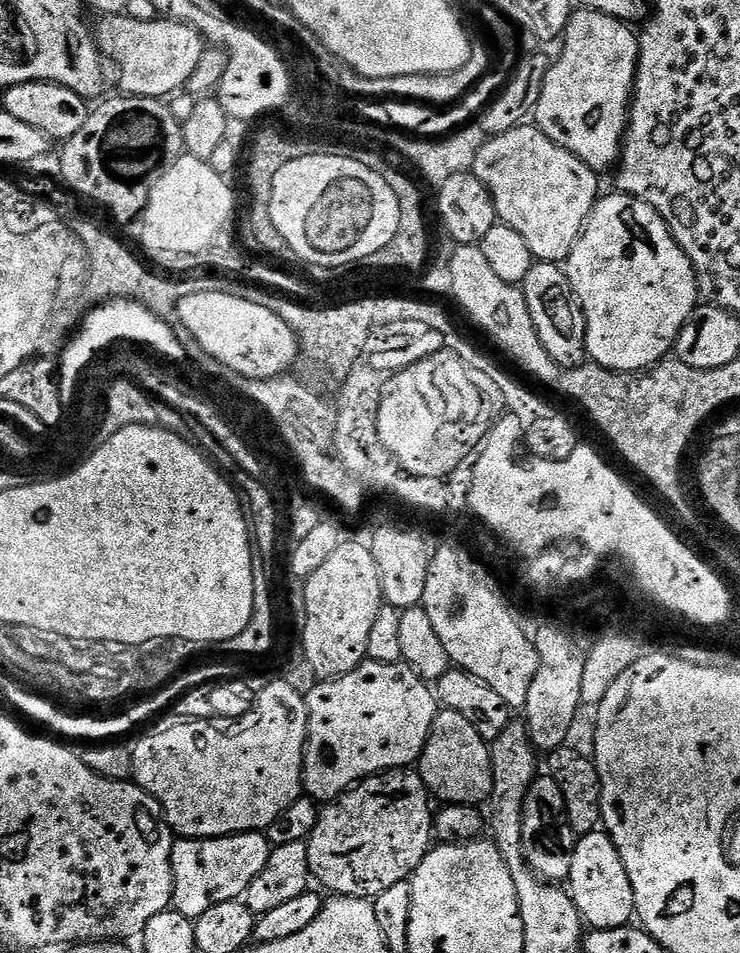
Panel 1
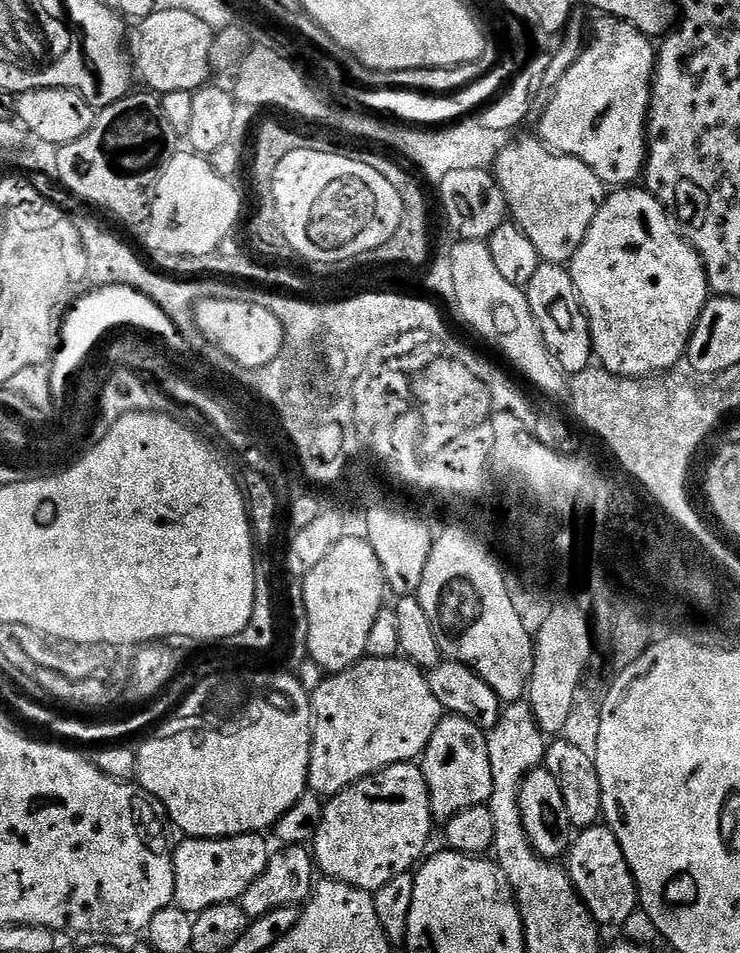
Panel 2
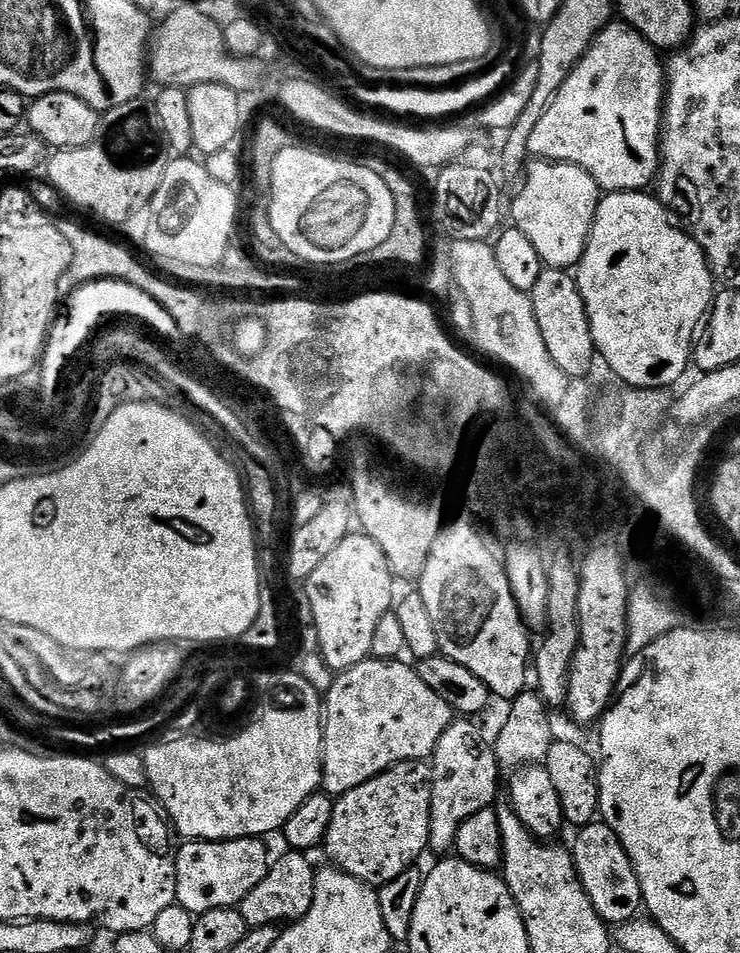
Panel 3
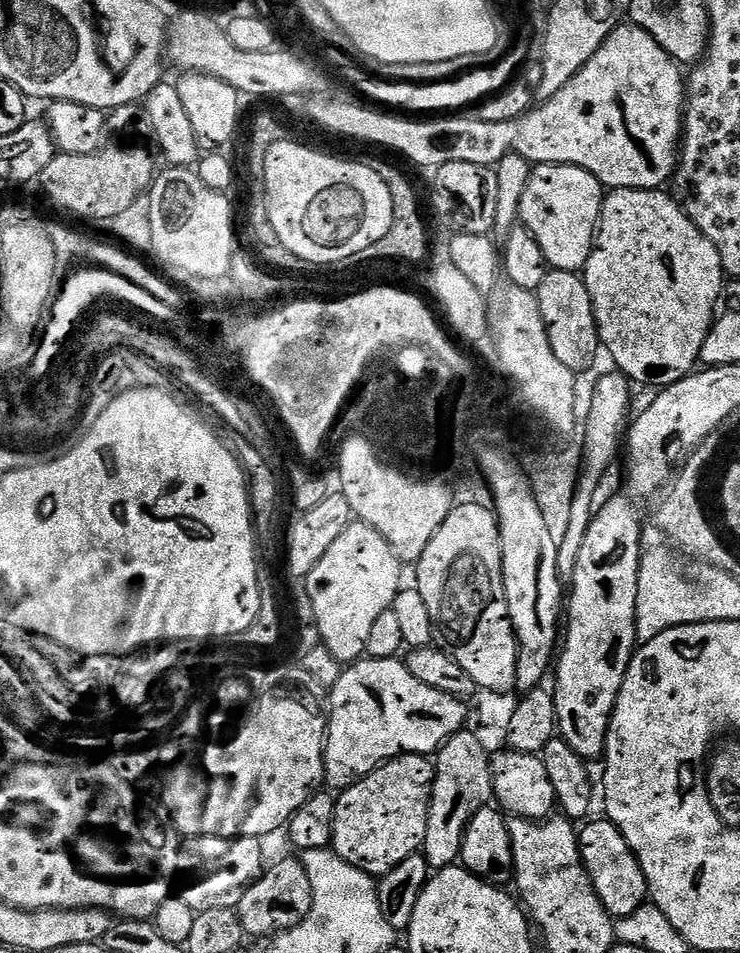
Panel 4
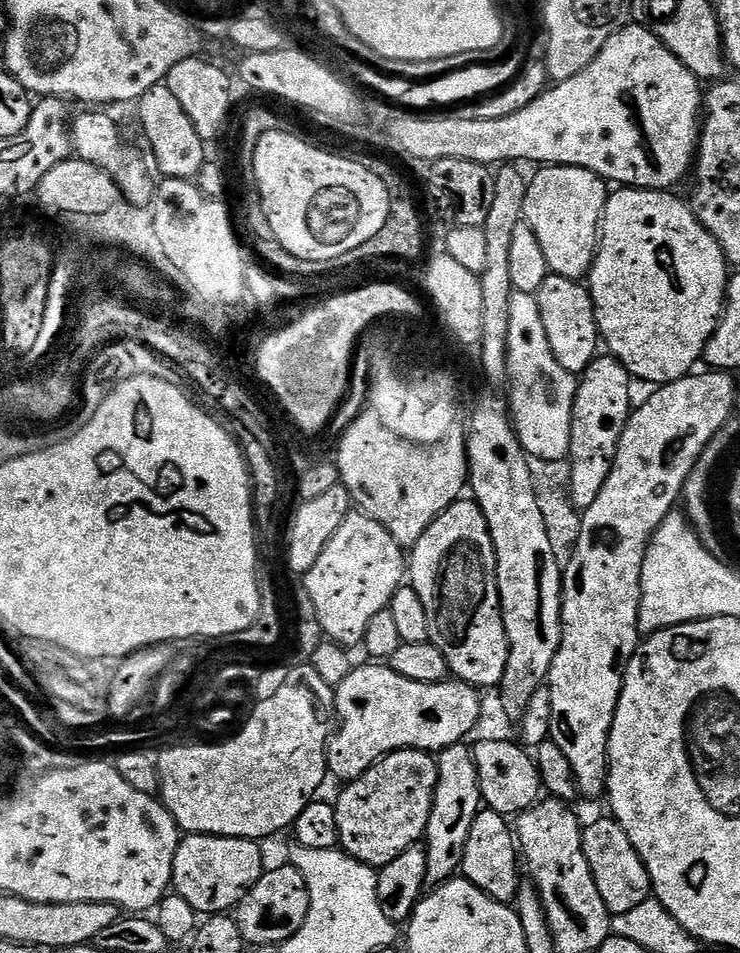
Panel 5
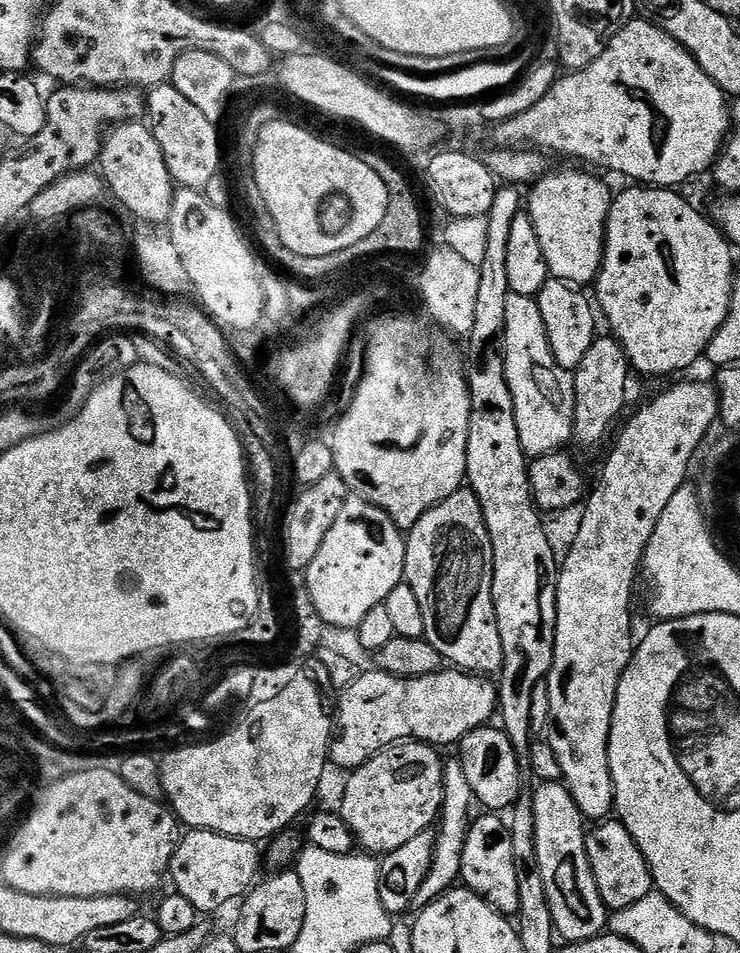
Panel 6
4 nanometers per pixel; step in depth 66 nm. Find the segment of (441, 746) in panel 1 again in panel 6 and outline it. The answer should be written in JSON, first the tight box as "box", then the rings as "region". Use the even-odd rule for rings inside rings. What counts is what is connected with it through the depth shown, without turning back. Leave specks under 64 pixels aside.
{"box":[412,759,474,910],"region":[[[449,759],[444,766],[444,805],[440,807],[438,829],[435,833],[436,845],[432,851],[432,865],[422,882],[418,886],[418,894],[414,894],[412,908],[419,910],[430,906],[442,894],[451,892],[457,887],[462,870],[462,850],[466,846],[468,826],[474,819],[474,797],[470,790],[470,781],[466,779],[466,770],[462,770],[459,759]]]}

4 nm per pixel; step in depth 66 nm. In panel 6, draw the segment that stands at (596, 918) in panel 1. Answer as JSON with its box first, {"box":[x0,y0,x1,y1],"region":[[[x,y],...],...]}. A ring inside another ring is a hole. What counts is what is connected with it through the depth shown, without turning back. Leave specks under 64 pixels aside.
{"box":[586,818,654,913],"region":[[[609,818],[593,828],[596,829],[586,836],[586,854],[590,858],[590,870],[594,870],[594,882],[598,882],[598,894],[602,894],[609,913],[626,910],[654,890],[652,870],[642,850],[638,850],[638,842],[634,842],[630,830],[619,819]]]}

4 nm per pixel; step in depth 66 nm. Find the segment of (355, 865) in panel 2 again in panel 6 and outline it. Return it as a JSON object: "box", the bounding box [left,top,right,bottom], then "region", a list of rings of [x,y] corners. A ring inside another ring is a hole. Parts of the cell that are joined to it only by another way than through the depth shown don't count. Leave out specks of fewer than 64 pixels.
{"box":[338,740,445,854],"region":[[[419,740],[397,742],[390,748],[383,748],[349,775],[352,777],[344,784],[338,814],[352,831],[353,841],[359,847],[361,844],[365,853],[387,854],[398,850],[398,846],[406,846],[410,838],[418,838],[418,834],[429,831],[437,823],[440,807],[444,805],[445,761],[440,760],[436,752],[439,751],[433,745],[422,744]]]}

